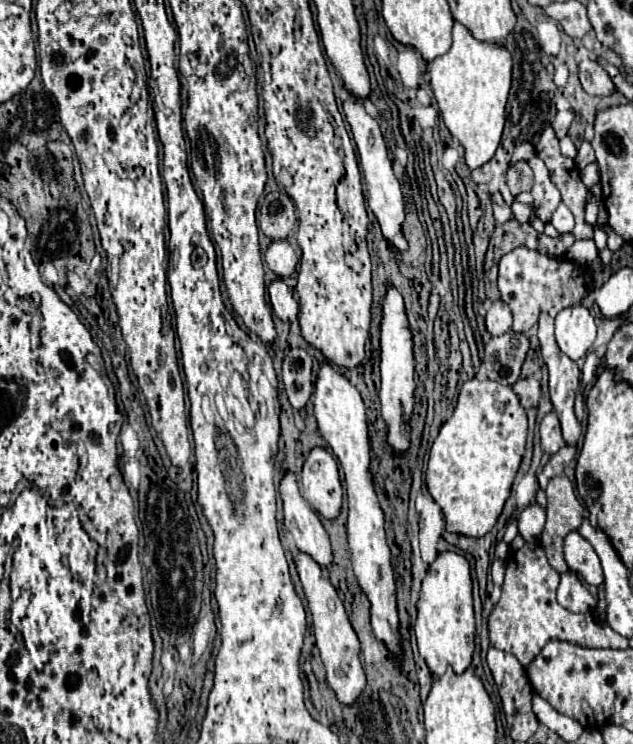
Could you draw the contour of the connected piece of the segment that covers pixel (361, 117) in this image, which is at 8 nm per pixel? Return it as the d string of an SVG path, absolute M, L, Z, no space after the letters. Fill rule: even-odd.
M348 96L348 100L342 104L344 116L348 118L352 132L354 132L354 140L360 152L360 166L364 172L364 180L368 186L368 206L374 212L380 228L382 228L382 236L388 240L388 244L392 248L396 248L398 252L406 252L408 250L408 242L402 234L402 222L404 222L404 198L402 198L402 190L400 184L392 172L392 162L388 160L386 154L386 144L382 140L380 128L376 124L374 118L370 118L362 106L362 102L354 96Z

